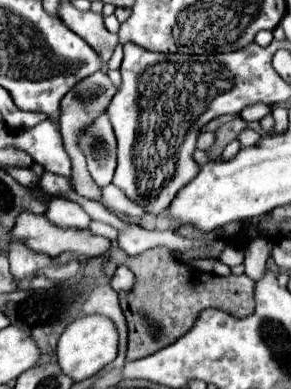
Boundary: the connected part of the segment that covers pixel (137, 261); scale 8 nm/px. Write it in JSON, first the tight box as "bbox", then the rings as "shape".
{"bbox":[110,246,256,360],"shape":[[[166,246],[150,248],[138,256],[128,256],[120,248],[110,248],[110,262],[128,264],[136,276],[136,284],[130,290],[120,292],[120,304],[124,316],[128,318],[128,360],[138,360],[154,354],[156,350],[176,342],[184,336],[202,310],[216,308],[234,318],[246,318],[256,308],[254,302],[254,280],[246,274],[242,276],[216,276],[208,272],[200,272],[184,262],[178,262]]]}

